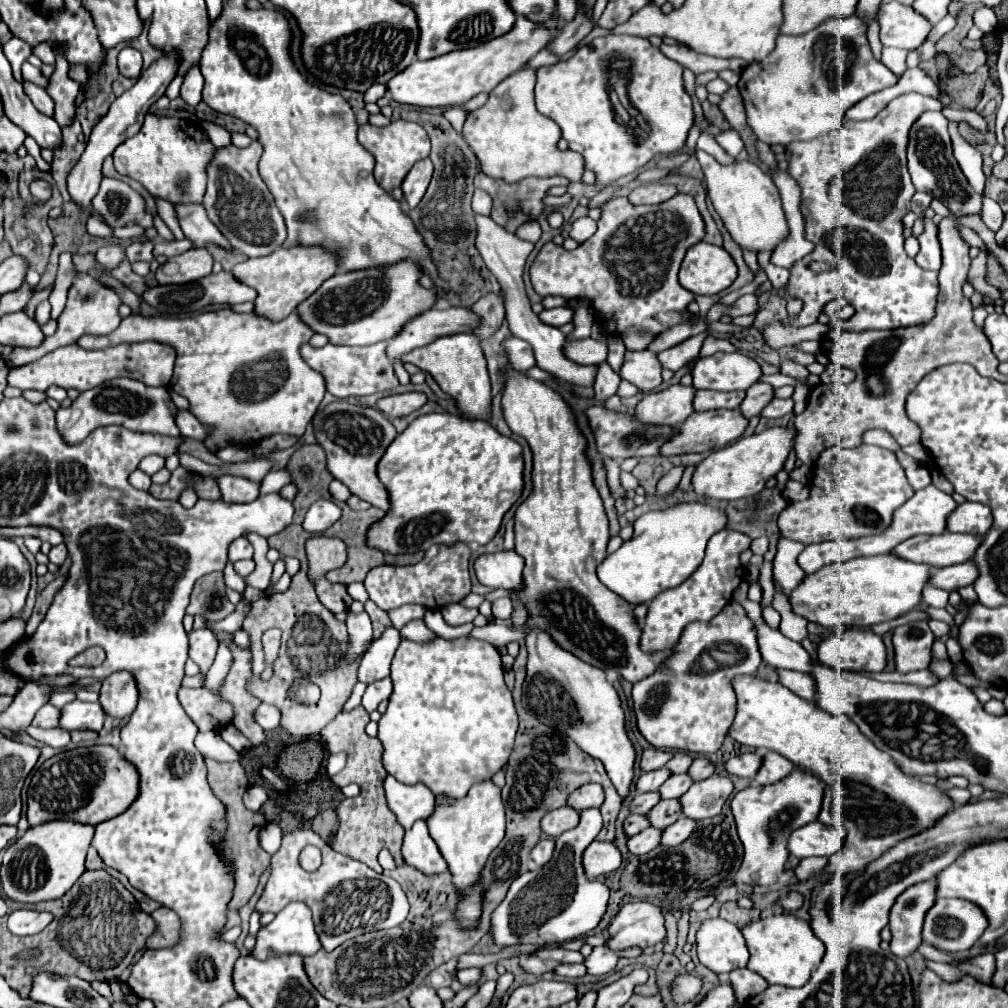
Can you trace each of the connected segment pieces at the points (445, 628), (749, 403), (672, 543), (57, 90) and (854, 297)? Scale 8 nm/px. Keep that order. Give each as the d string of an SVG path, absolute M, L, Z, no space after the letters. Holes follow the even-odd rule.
M426 610L426 614L424 614L424 622L426 622L426 626L428 626L434 634L444 636L444 638L458 638L458 636L466 636L466 634L474 628L474 624L464 624L464 626L458 626L458 628L448 626L448 624L442 620L440 610Z
M756 382L752 388L748 388L744 402L740 404L740 412L744 412L744 416L752 418L752 416L760 416L762 408L774 398L774 388L766 382Z
M702 502L646 512L634 522L634 536L598 566L598 578L630 604L650 602L660 592L682 584L702 564L710 536L720 532L726 522L728 518L720 508Z
M56 47L54 53L56 56L55 71L49 79L46 90L50 92L50 96L56 104L54 118L64 128L64 126L72 126L72 122L74 122L74 112L76 112L74 98L78 94L80 84L68 76L69 63L64 57L63 50Z
M908 92L894 98L872 120L862 120L862 122L846 120L836 134L824 136L824 140L792 142L786 146L788 174L800 186L800 196L802 196L800 210L802 210L802 204L806 206L804 232L806 232L806 238L814 244L814 250L790 268L786 294L802 298L804 308L800 314L788 316L784 320L786 326L800 328L800 326L814 324L822 308L836 296L846 298L856 310L856 314L848 322L844 322L844 330L852 330L852 332L874 330L874 328L888 330L888 328L924 324L932 320L934 308L936 308L936 294L938 294L938 272L922 270L904 252L906 238L902 234L902 216L910 210L910 198L916 192L906 168L908 130L924 110L942 110L942 104L930 96ZM812 260L830 262L832 268L828 272L814 274L808 268Z

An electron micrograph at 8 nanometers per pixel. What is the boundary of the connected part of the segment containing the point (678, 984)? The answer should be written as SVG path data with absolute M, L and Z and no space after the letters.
M678 976L674 980L674 988L672 988L676 1002L682 1004L686 1000L692 1000L700 992L700 986L702 986L702 982L694 976Z

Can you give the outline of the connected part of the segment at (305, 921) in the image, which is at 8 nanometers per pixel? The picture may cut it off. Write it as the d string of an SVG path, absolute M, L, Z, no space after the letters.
M292 902L288 904L284 910L280 910L274 918L274 922L270 922L268 926L260 928L258 932L258 942L256 948L252 950L254 956L272 956L272 950L276 954L288 954L288 952L300 952L302 956L312 956L322 948L320 938L314 930L314 922L312 922L312 910L302 904L302 902Z

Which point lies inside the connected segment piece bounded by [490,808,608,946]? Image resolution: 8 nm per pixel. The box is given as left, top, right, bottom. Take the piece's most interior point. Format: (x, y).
(557, 903)

